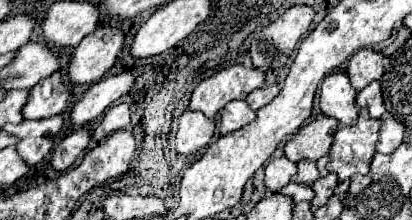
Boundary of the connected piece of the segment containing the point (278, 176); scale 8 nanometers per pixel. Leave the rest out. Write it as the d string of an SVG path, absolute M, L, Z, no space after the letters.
M273 158L267 166L265 166L265 186L269 192L277 192L279 188L283 188L285 184L289 184L291 176L297 172L297 166L283 158Z

